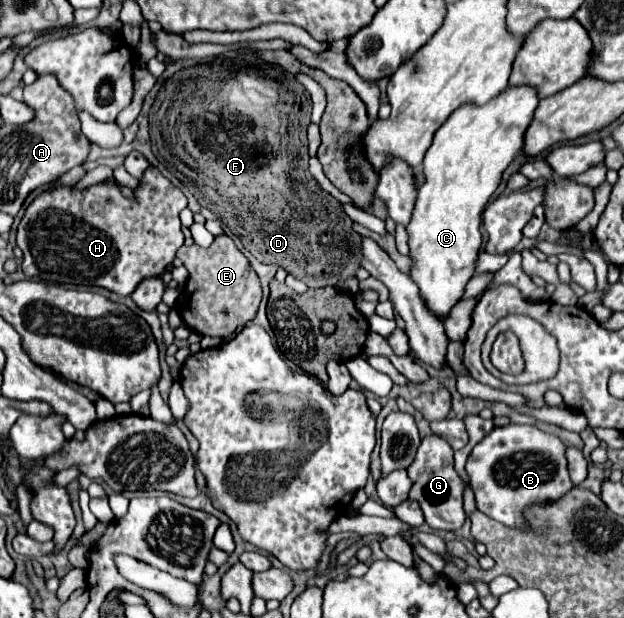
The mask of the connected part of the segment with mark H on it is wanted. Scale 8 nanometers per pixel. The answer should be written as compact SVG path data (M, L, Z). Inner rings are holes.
M150 166L150 168L144 170L144 174L142 174L142 178L140 178L140 184L138 184L138 188L134 190L134 200L130 200L130 198L126 198L126 196L122 194L122 190L120 190L120 186L114 182L114 178L102 180L102 182L98 182L98 184L92 184L92 186L88 186L86 190L78 190L76 186L64 186L64 184L60 184L60 186L56 186L56 188L50 188L50 190L42 190L42 192L30 202L30 206L26 208L24 218L20 220L20 226L18 226L18 232L16 232L16 244L18 244L18 248L24 252L22 270L24 270L24 274L26 274L28 278L38 276L38 278L42 278L42 280L58 282L58 284L84 284L84 286L94 284L94 286L108 288L108 290L112 290L112 292L116 292L116 294L120 294L120 296L130 296L132 290L136 288L136 284L140 284L140 280L144 280L144 278L148 278L148 276L152 276L152 274L160 274L166 266L172 264L172 260L174 260L178 248L184 244L184 234L182 234L182 230L180 230L180 218L178 218L180 210L184 210L184 208L186 208L186 196L184 196L184 194L180 192L180 188L176 188L166 176L162 176L162 172L160 172L158 168L154 168L154 166Z

